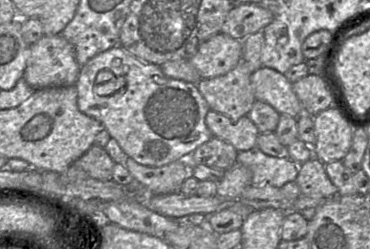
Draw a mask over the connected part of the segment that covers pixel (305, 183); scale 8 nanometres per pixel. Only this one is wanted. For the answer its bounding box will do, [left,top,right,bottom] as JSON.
[295,156,338,198]

